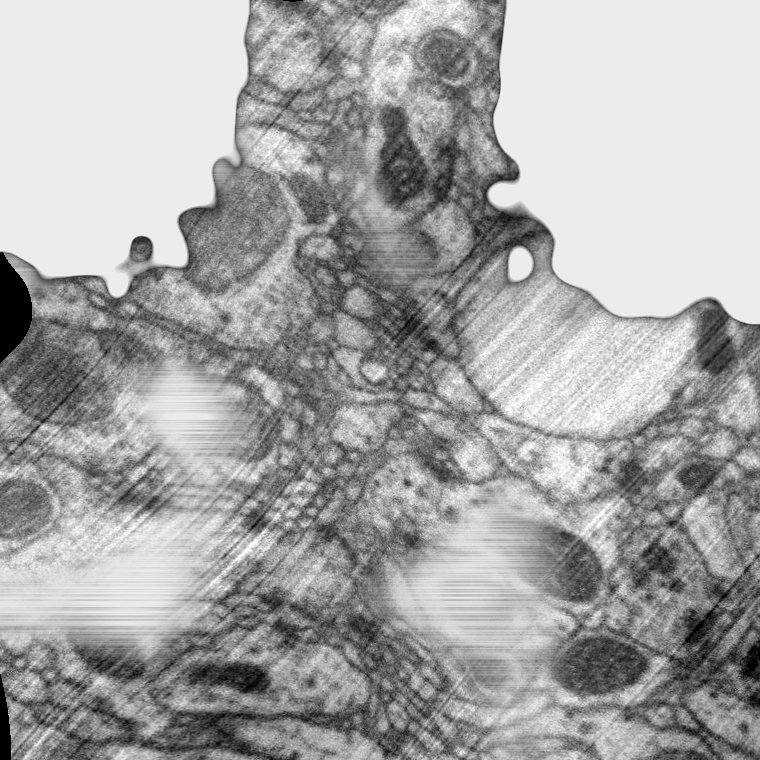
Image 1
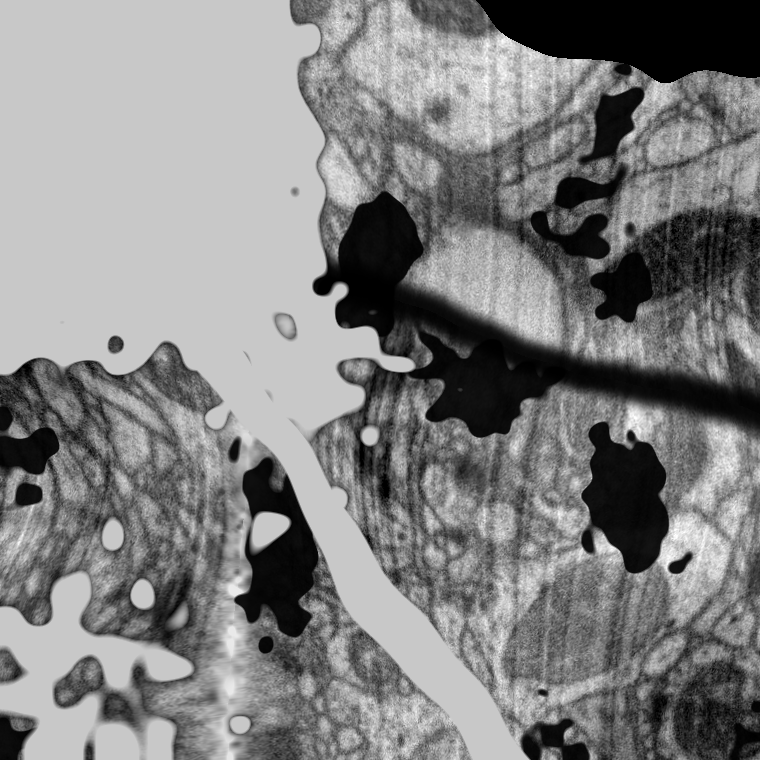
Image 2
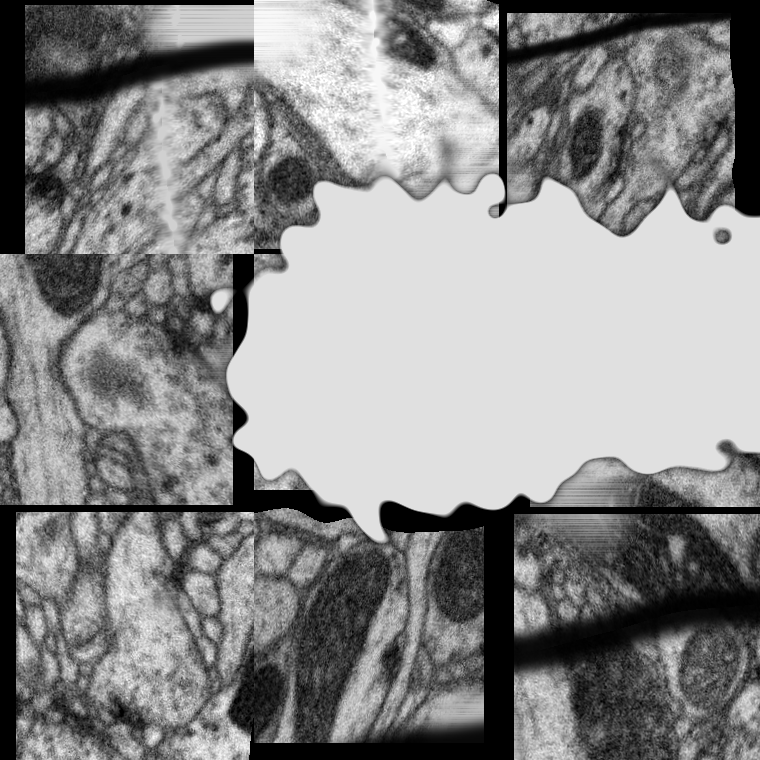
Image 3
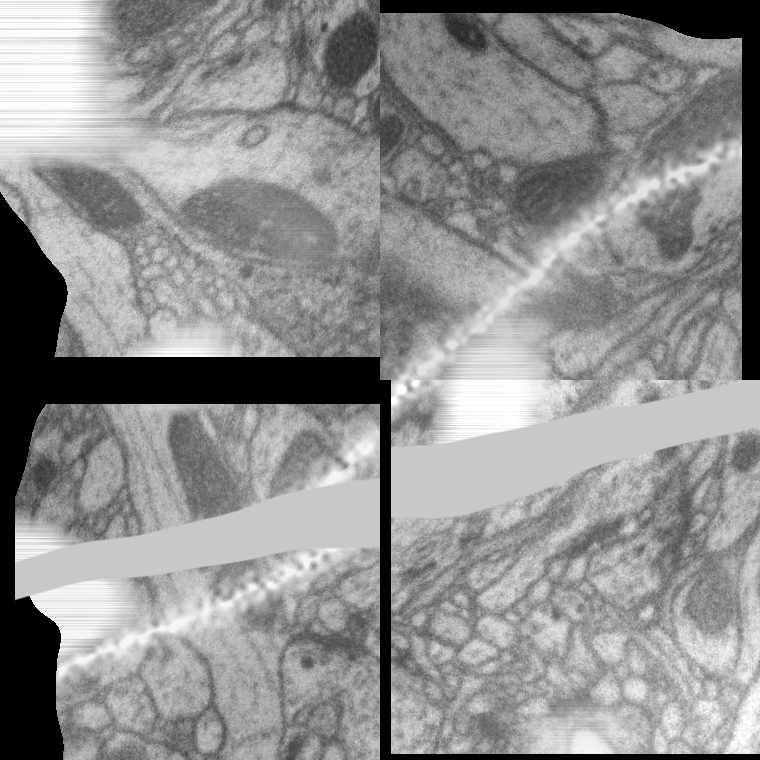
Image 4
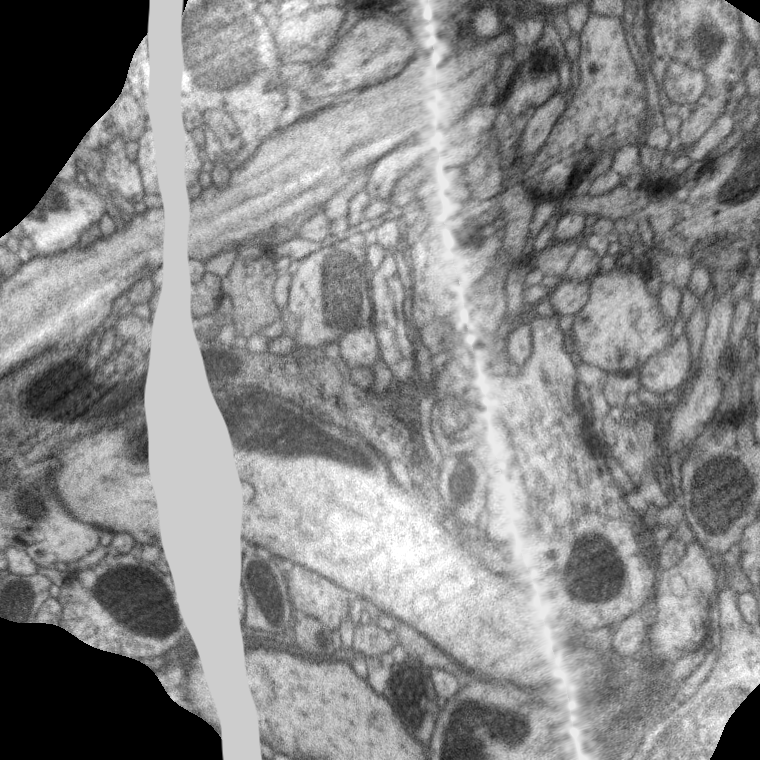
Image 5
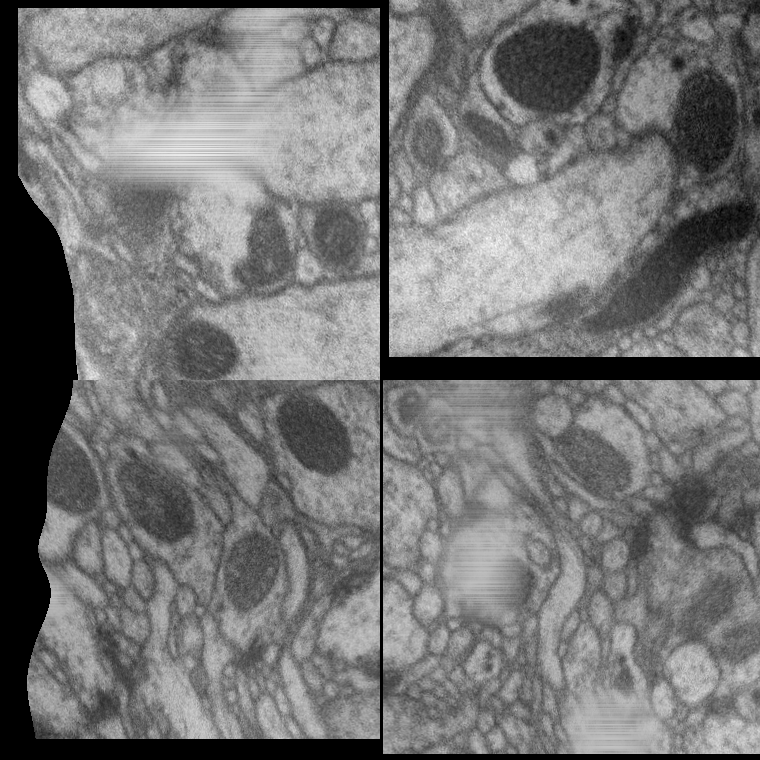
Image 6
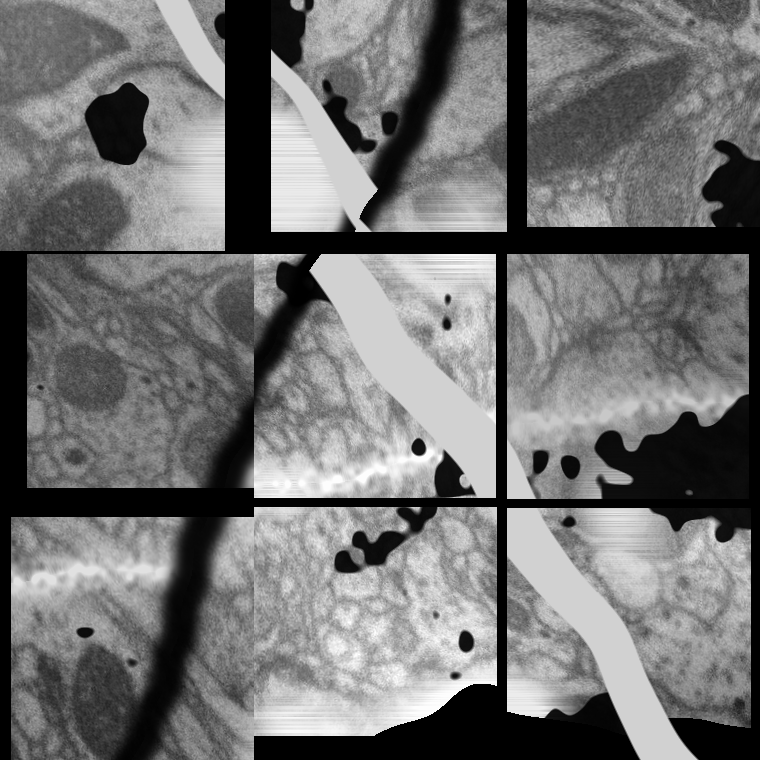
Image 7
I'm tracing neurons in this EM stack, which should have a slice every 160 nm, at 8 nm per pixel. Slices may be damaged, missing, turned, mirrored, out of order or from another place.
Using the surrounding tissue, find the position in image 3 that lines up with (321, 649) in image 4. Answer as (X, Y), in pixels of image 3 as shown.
(129, 349)

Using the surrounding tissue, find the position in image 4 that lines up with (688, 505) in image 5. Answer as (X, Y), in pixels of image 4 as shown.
(689, 574)

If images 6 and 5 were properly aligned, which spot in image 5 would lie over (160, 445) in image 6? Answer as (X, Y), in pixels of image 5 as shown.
(736, 619)

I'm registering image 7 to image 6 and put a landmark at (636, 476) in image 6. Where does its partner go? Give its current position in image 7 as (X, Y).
(538, 350)

